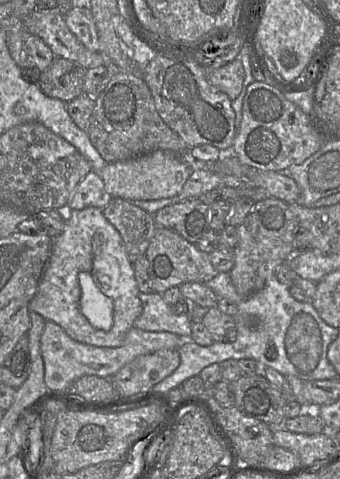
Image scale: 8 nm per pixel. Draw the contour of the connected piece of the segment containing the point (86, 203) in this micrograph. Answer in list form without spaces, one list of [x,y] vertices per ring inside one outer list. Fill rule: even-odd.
[[[95,171],[89,172],[71,194],[67,206],[71,210],[82,210],[87,207],[104,209],[112,200],[105,190],[102,178]]]

